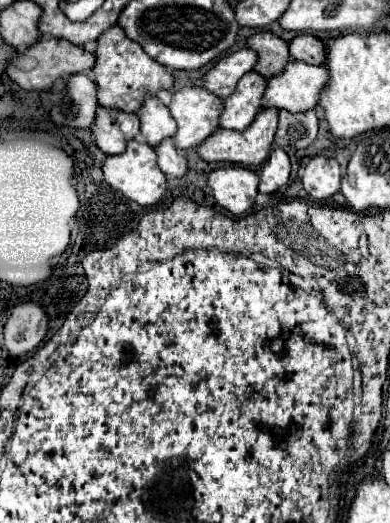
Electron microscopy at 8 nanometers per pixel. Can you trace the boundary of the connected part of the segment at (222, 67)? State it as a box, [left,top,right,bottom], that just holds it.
[204,49,258,99]

